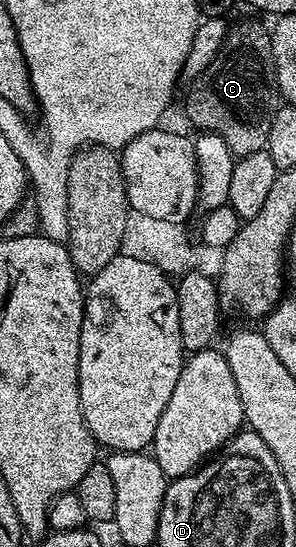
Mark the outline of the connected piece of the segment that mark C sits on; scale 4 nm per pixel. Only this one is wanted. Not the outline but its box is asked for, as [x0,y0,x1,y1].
[185,20,278,158]

